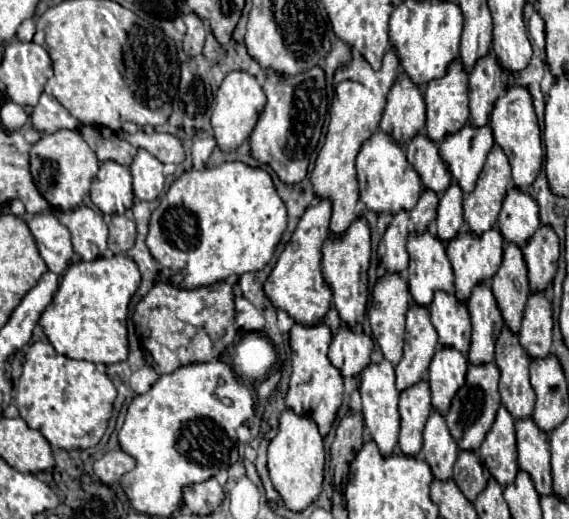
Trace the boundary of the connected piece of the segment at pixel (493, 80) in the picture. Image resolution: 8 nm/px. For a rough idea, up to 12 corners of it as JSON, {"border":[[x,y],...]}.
{"border":[[494,54],[470,74],[470,126],[486,126],[504,92]]}

